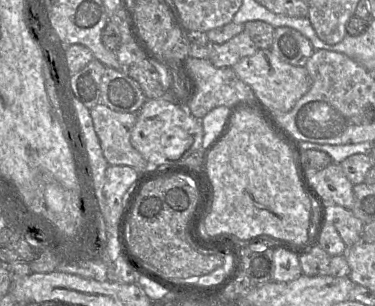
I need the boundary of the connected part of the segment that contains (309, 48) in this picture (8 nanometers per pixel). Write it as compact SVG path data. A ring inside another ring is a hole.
M291 27L275 28L270 49L293 66L305 66L315 51L309 39Z

